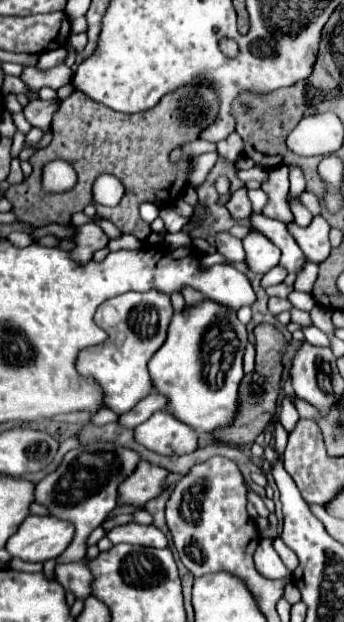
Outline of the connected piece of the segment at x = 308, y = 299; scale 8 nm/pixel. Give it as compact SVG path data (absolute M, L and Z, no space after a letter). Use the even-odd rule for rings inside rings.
M292 290L290 296L288 296L288 300L290 300L296 308L306 310L306 312L310 312L310 308L316 304L314 298L312 298L310 294L302 294L302 292L298 292L298 290Z

